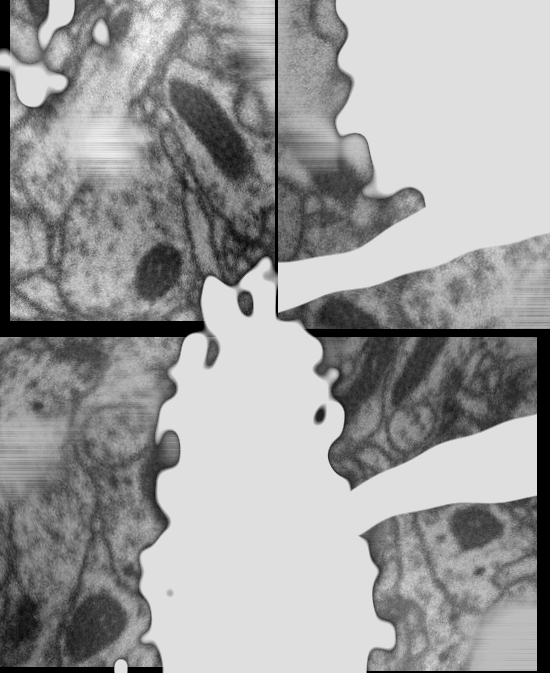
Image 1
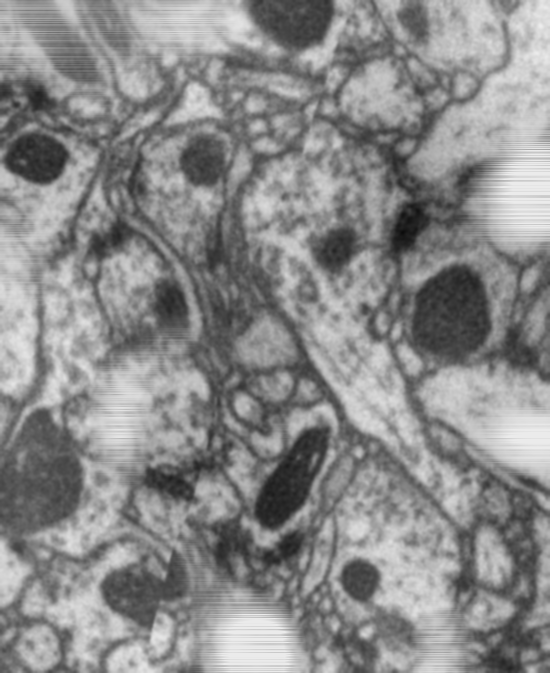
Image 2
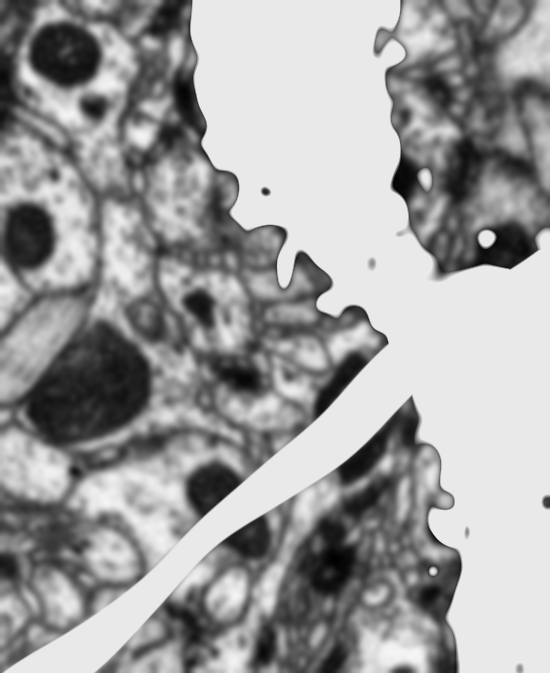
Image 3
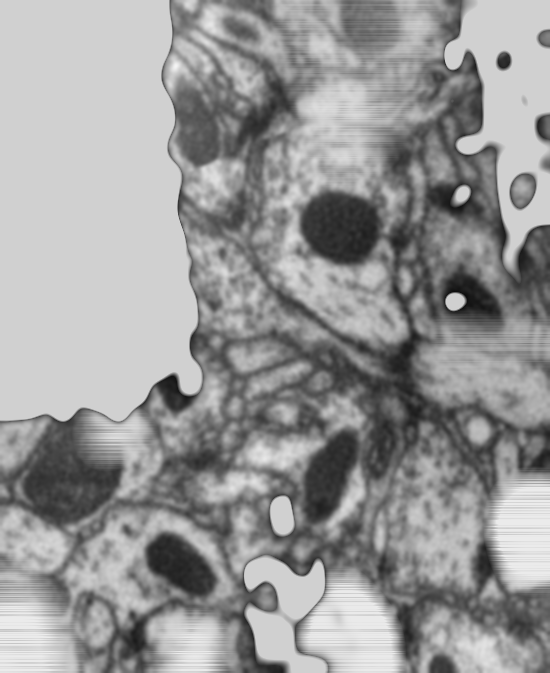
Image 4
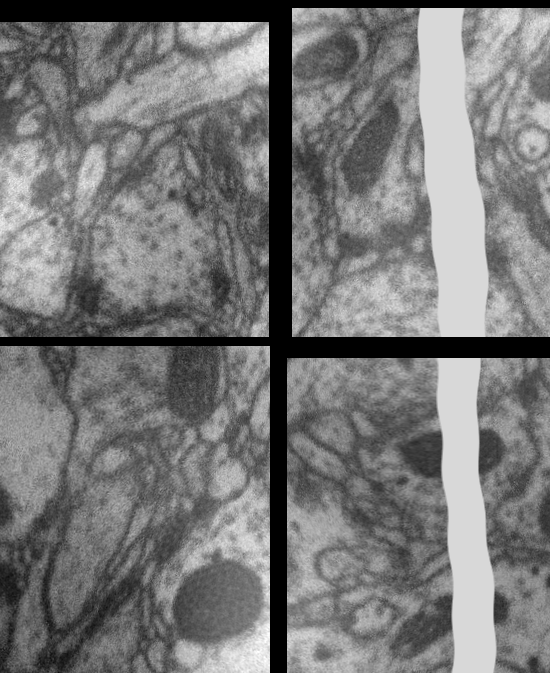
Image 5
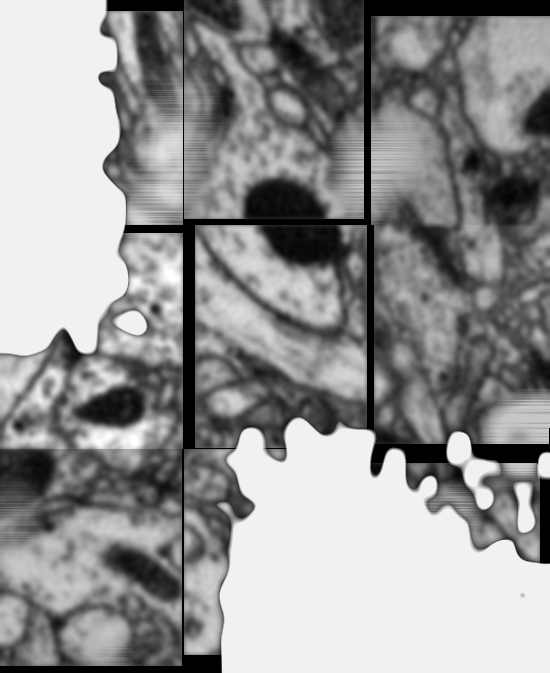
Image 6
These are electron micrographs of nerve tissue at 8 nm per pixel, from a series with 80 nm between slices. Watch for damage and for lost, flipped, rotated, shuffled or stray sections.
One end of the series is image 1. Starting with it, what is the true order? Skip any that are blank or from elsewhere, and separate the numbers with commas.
1, 2, 3, 4, 5, 6

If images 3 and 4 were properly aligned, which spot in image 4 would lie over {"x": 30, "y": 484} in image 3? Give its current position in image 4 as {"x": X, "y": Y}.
{"x": 39, "y": 559}

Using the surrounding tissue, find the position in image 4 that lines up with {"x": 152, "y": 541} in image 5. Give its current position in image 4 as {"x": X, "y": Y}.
{"x": 421, "y": 153}

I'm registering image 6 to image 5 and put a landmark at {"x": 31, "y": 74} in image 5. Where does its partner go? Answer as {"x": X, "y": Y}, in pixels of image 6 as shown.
{"x": 501, "y": 342}

